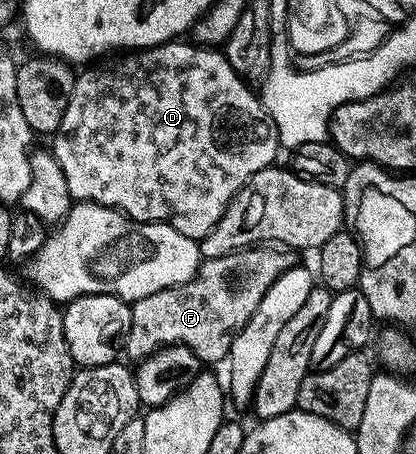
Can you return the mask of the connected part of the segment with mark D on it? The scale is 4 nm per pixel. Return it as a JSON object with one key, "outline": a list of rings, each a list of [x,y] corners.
{"outline":[[[187,40],[166,42],[138,52],[127,52],[116,57],[119,58],[116,62],[104,61],[102,64],[84,69],[87,71],[83,75],[80,73],[75,79],[75,87],[65,108],[60,128],[53,135],[55,141],[53,153],[57,164],[61,164],[61,172],[65,172],[65,184],[69,184],[69,192],[75,202],[96,202],[120,210],[134,222],[167,222],[173,228],[177,228],[181,236],[198,240],[213,232],[221,216],[225,216],[225,208],[229,208],[229,204],[235,199],[240,188],[257,172],[272,165],[276,161],[275,157],[281,153],[281,147],[279,129],[273,124],[269,112],[263,107],[262,97],[256,91],[254,94],[251,91],[254,89],[231,67],[226,53],[219,48],[183,41]]]}

